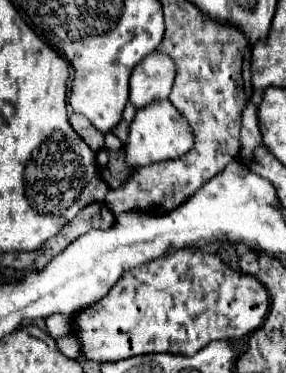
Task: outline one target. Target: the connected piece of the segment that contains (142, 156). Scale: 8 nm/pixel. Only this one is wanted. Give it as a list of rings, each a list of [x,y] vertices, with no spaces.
[[[166,99],[160,103],[150,103],[148,107],[138,109],[132,125],[130,125],[130,139],[126,145],[126,163],[132,167],[144,167],[164,159],[176,159],[190,151],[194,143],[192,127],[188,125],[186,117]]]

